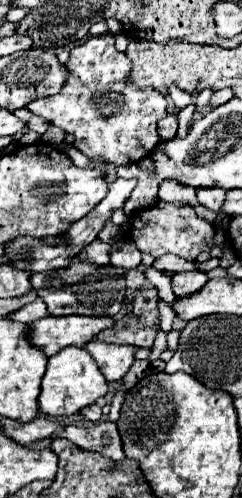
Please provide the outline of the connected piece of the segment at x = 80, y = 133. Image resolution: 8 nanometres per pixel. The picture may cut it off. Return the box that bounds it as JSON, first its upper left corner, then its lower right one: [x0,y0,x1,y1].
[25,34,167,166]

